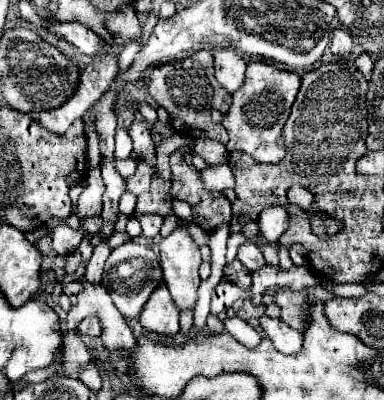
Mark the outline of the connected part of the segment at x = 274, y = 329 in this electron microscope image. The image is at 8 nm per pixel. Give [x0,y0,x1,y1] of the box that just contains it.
[259,316,303,354]

